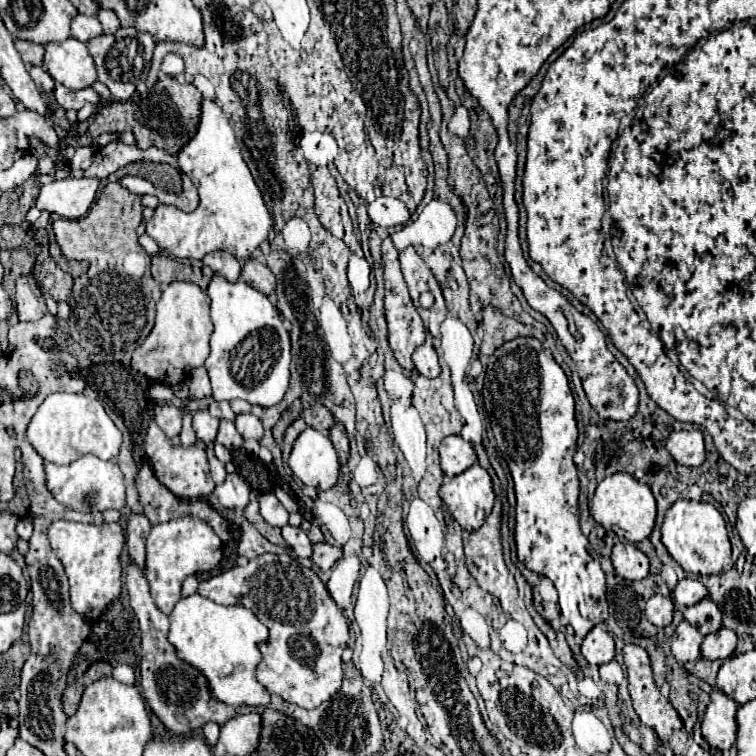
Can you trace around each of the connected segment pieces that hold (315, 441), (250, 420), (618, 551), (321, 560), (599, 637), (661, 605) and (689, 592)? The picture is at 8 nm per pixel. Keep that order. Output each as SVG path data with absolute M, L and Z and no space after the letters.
M310 426L296 438L288 464L306 486L318 490L332 488L340 474L340 462L330 438Z
M236 414L234 424L244 438L254 438L254 440L262 438L262 422L254 414Z
M622 542L612 550L612 564L616 572L626 580L644 580L650 570L650 560L634 544Z
M318 542L312 546L312 562L320 568L320 570L330 570L336 560L342 556L342 548L338 546L330 546L326 542Z
M596 626L582 642L582 656L590 666L602 666L614 660L614 640L604 626Z
M652 596L646 604L646 618L658 628L668 626L674 618L672 598L670 596Z
M690 578L680 580L672 592L672 598L678 606L694 606L696 602L700 602L706 596L708 596L706 586L698 580L690 580Z

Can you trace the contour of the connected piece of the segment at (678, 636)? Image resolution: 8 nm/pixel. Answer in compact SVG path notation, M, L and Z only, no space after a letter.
M686 620L678 624L674 638L672 638L672 654L680 664L700 658L700 644L704 636Z

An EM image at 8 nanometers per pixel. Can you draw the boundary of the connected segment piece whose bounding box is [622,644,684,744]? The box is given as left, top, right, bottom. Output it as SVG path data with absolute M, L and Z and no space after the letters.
M626 644L624 650L624 664L626 664L626 670L628 670L628 690L630 690L630 696L632 696L632 704L634 704L634 710L636 714L640 716L642 724L644 726L650 726L654 728L654 732L658 734L658 738L662 742L670 742L670 736L674 730L682 730L682 720L678 716L678 712L672 708L672 704L668 702L668 698L664 698L660 694L660 690L656 688L654 684L654 678L652 678L652 666L650 666L650 658L648 658L648 652L636 644Z

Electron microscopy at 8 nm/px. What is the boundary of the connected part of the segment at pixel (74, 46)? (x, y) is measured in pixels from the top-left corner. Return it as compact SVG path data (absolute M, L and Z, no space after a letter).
M68 38L46 44L44 50L44 68L58 84L64 84L70 90L80 90L92 86L96 80L94 60L84 42Z

